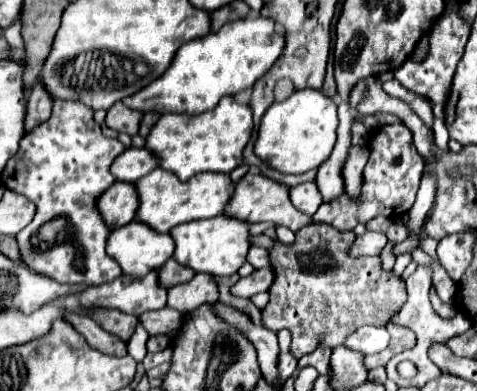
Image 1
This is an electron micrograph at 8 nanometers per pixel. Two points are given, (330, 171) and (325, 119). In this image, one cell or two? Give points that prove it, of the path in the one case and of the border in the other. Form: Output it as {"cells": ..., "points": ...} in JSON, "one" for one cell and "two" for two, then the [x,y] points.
{"cells":"two","points":[[317,169],[326,163],[326,160],[330,158],[331,153],[334,151],[339,124],[337,115],[338,100]]}

